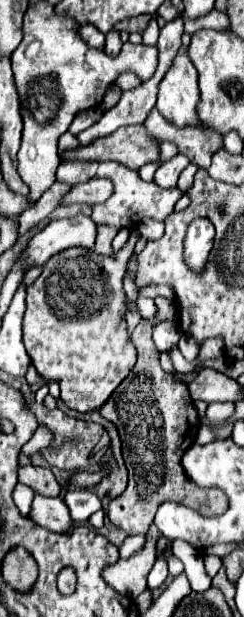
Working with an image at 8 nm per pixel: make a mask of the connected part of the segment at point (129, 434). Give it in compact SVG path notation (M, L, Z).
M155 298L155 306L155 318L141 320L131 334L131 340L139 352L135 368L111 394L107 404L103 404L103 408L99 410L103 418L117 426L123 444L123 460L129 472L129 486L121 496L111 500L107 516L117 528L125 530L131 536L145 534L149 530L159 504L163 504L165 500L181 502L205 516L223 514L227 510L227 498L219 490L185 490L189 478L181 466L181 456L187 448L195 444L199 414L187 392L187 384L163 372L159 364L159 350L155 348L155 342L151 338L155 324L177 320L177 306L173 300L167 298Z

